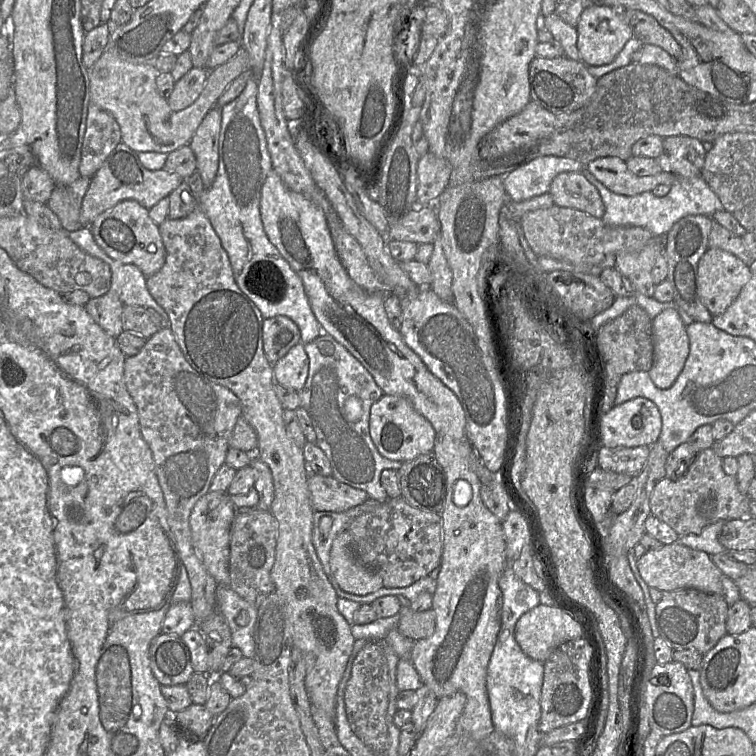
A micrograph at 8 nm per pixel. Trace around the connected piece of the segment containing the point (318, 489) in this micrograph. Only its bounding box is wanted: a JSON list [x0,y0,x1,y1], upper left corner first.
[307,473,369,512]

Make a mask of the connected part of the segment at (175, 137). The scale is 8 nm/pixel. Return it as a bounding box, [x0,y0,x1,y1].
[88,49,250,153]

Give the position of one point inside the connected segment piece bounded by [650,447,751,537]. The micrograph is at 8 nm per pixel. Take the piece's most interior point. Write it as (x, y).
(705, 494)

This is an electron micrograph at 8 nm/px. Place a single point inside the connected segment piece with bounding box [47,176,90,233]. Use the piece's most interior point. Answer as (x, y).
(65, 201)

